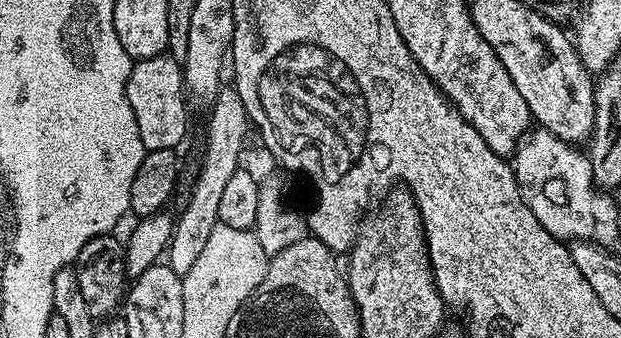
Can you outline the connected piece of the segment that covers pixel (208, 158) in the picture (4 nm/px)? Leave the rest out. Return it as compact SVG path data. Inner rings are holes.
M220 87L209 109L211 117L207 120L206 144L201 156L199 173L195 176L195 185L187 196L187 205L184 206L183 213L175 220L175 229L165 249L165 262L179 276L189 274L193 262L197 262L197 257L201 255L201 249L211 235L213 226L219 221L217 211L222 191L225 190L230 175L240 167L239 154L243 148L247 128L249 132L247 111L234 87Z

